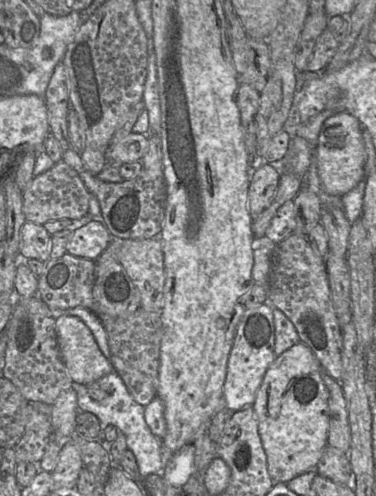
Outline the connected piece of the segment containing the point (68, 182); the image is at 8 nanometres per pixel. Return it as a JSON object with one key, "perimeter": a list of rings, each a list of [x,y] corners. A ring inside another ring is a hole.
{"perimeter":[[[64,161],[55,163],[44,173],[35,176],[23,192],[23,213],[28,222],[43,225],[48,221],[80,219],[89,212],[90,193],[78,173]]]}

